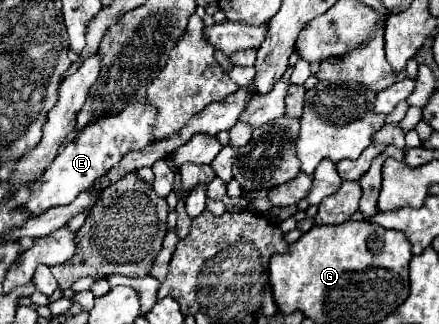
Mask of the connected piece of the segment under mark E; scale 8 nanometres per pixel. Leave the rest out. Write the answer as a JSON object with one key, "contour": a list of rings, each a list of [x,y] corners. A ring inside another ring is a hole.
{"contour":[[[134,101],[130,103],[130,107],[126,105],[126,109],[122,109],[120,113],[112,113],[108,117],[100,117],[88,123],[84,129],[78,131],[76,139],[68,143],[62,153],[56,155],[40,181],[36,181],[26,207],[34,215],[40,215],[48,207],[72,203],[78,193],[88,189],[98,177],[112,169],[120,161],[120,157],[124,157],[124,153],[144,149],[154,143],[152,129],[156,123],[156,113],[158,109],[154,105],[148,105],[148,101]]]}

